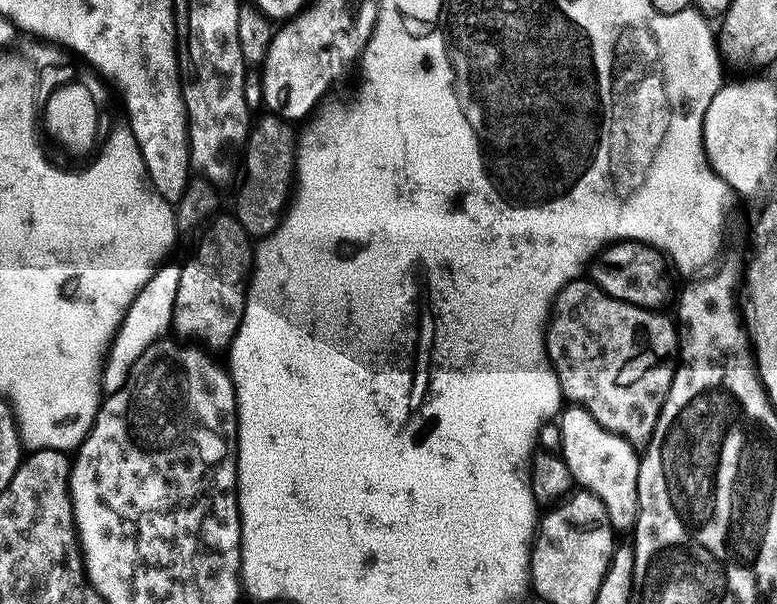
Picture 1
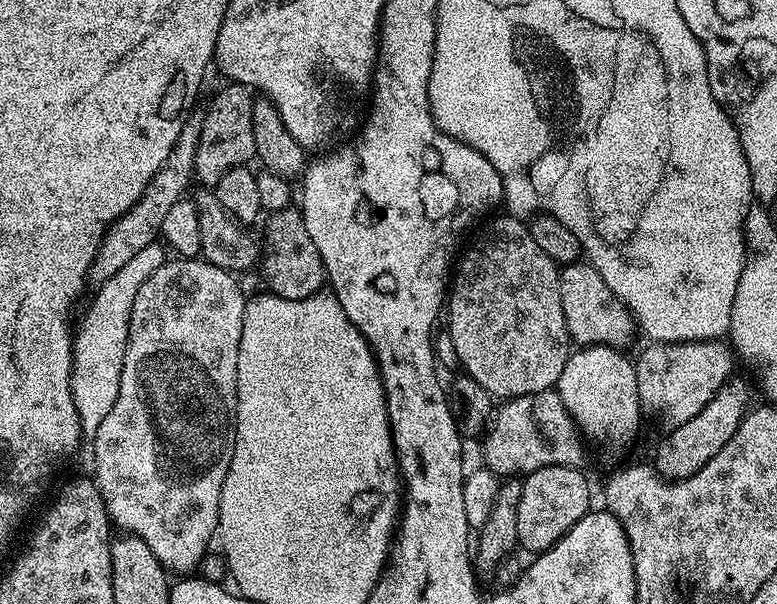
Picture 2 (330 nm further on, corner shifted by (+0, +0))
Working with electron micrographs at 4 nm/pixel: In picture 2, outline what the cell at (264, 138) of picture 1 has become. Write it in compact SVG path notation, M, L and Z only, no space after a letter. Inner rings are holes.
M285 210L269 215L268 219L268 244L266 240L266 247L262 252L262 269L264 268L264 280L268 283L267 291L273 296L281 296L287 300L305 300L311 296L315 296L317 292L321 291L325 287L326 277L324 274L324 263L322 258L318 254L318 246L314 246L314 242L310 242L310 234L306 234L306 226L304 225L304 217L300 215L296 210Z

